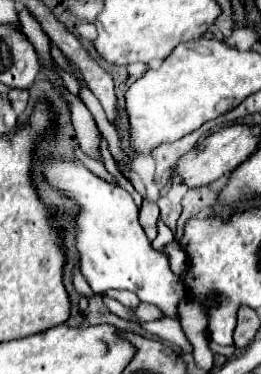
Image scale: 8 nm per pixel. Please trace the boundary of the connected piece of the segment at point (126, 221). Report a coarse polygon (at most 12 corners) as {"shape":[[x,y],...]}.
{"shape":[[80,162],[46,174],[80,204],[80,270],[180,320],[182,278],[122,186]]}

